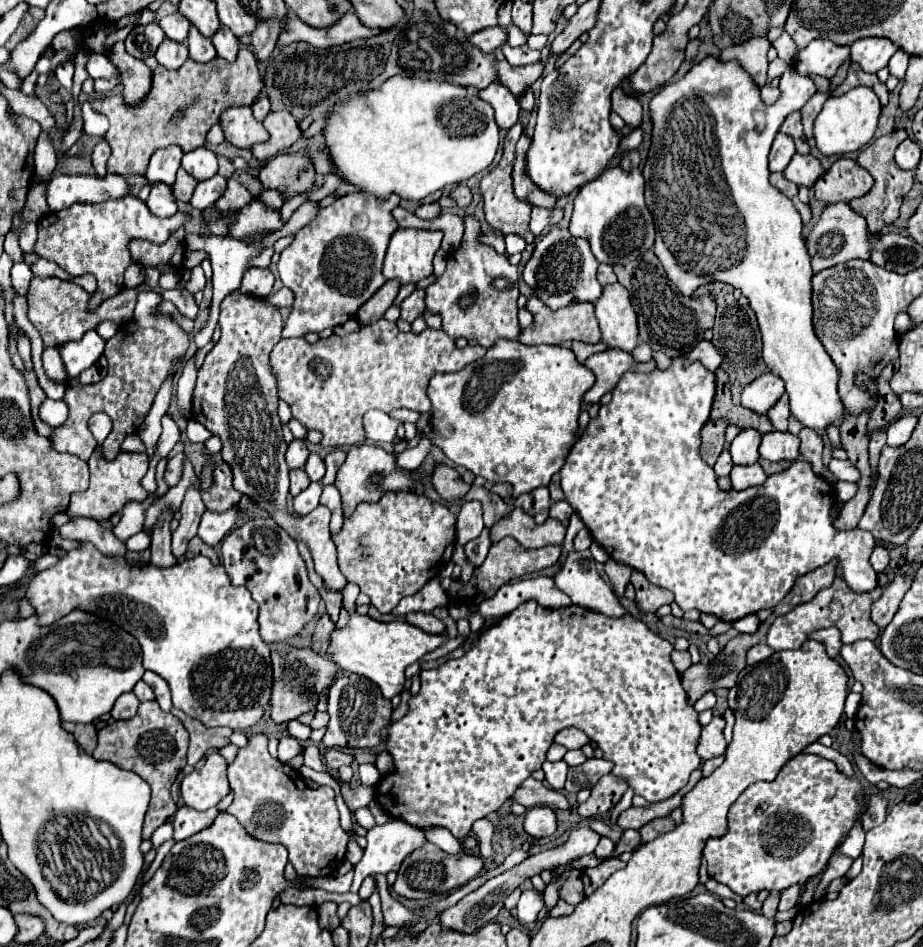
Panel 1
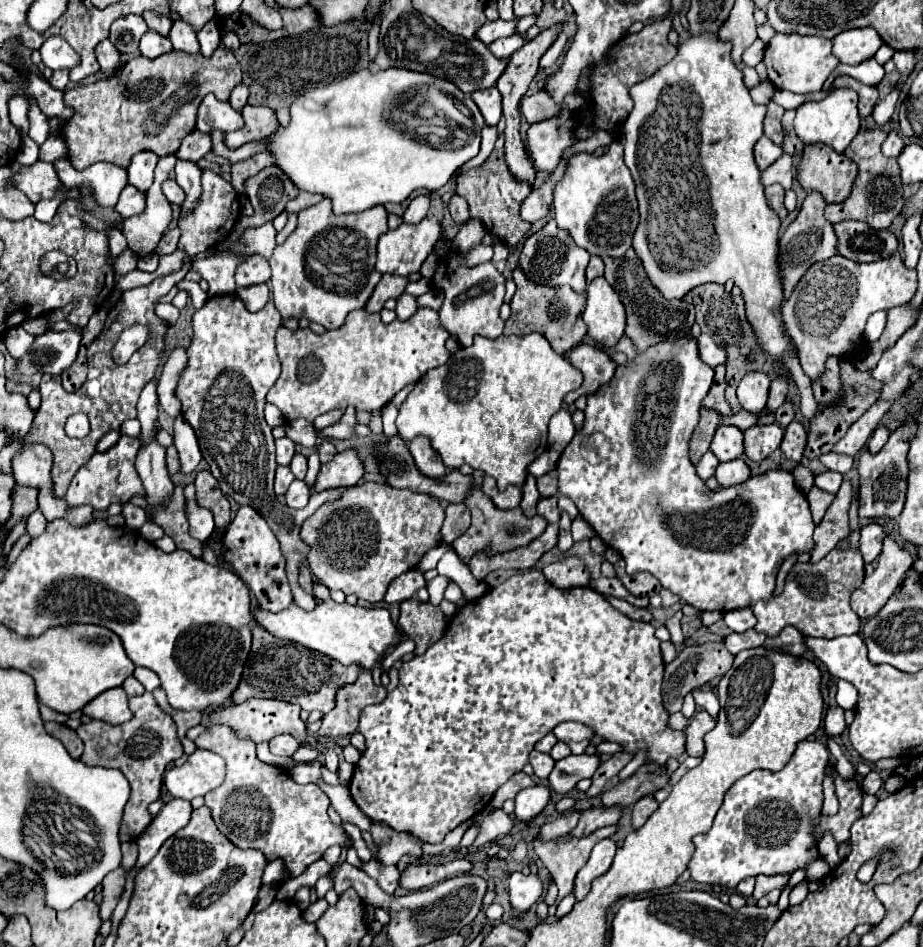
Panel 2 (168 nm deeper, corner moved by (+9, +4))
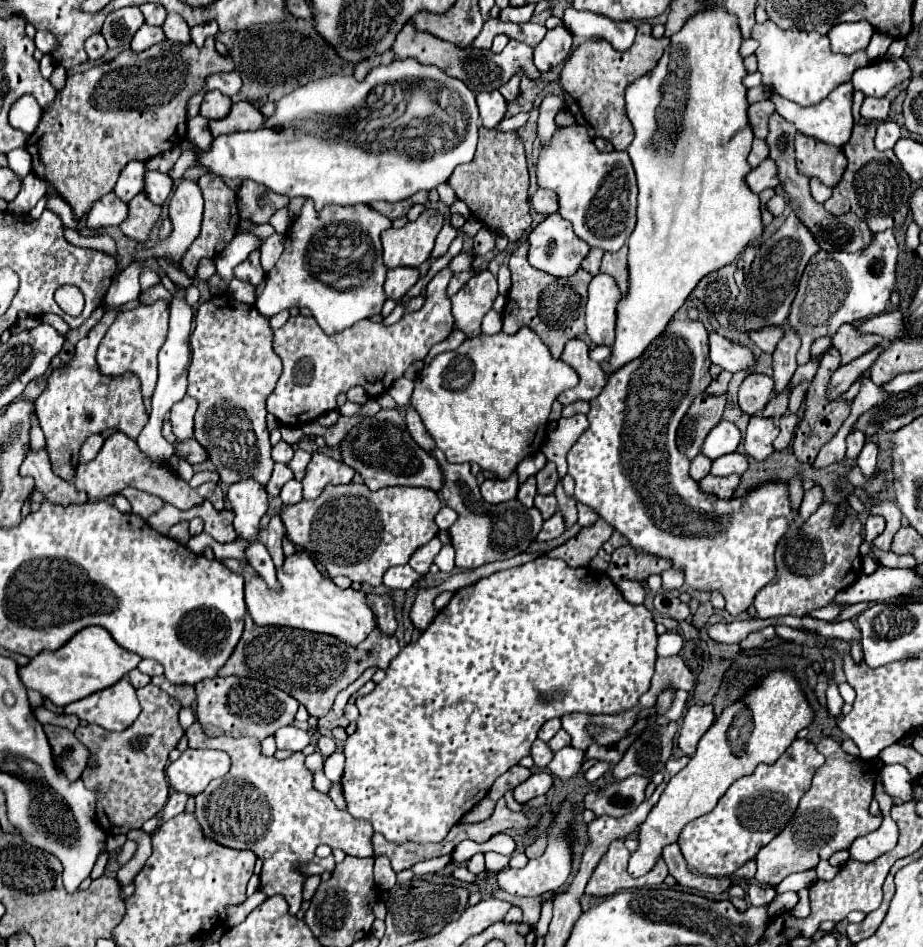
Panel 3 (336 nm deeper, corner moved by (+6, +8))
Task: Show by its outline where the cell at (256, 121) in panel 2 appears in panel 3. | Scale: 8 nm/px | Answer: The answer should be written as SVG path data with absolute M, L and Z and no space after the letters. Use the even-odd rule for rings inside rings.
M237 102L233 104L229 116L221 120L209 120L209 130L213 136L221 134L233 134L239 130L257 130L265 122L265 116L251 104L247 102Z

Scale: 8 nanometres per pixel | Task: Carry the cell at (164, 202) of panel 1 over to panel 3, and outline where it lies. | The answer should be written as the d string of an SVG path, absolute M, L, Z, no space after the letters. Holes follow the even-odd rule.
M113 192L105 194L101 200L97 200L87 214L87 228L97 230L101 226L119 226L127 216L127 204L121 202Z

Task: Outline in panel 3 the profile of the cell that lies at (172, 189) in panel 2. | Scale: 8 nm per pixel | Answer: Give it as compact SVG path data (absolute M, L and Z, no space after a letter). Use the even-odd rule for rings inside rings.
M145 172L145 196L153 200L153 204L163 204L171 194L173 180L161 172Z

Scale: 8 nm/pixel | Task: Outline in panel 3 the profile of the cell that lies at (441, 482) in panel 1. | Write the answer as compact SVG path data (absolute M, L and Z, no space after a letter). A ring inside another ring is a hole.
M407 408L407 412L405 412L405 422L407 422L407 428L409 428L413 440L415 440L423 450L429 452L431 448L435 448L435 442L433 442L433 438L427 434L427 430L425 430L421 418L417 416L415 408Z

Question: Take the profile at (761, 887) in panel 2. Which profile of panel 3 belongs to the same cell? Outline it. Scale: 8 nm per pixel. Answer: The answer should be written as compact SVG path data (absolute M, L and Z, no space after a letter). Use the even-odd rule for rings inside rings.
M823 738L817 750L825 756L825 764L815 772L811 788L799 800L793 820L755 856L755 880L761 886L777 886L793 872L815 868L821 860L829 860L835 852L847 850L855 838L877 830L881 824L881 816L871 816L869 812L877 780L875 764L843 752L833 738Z

